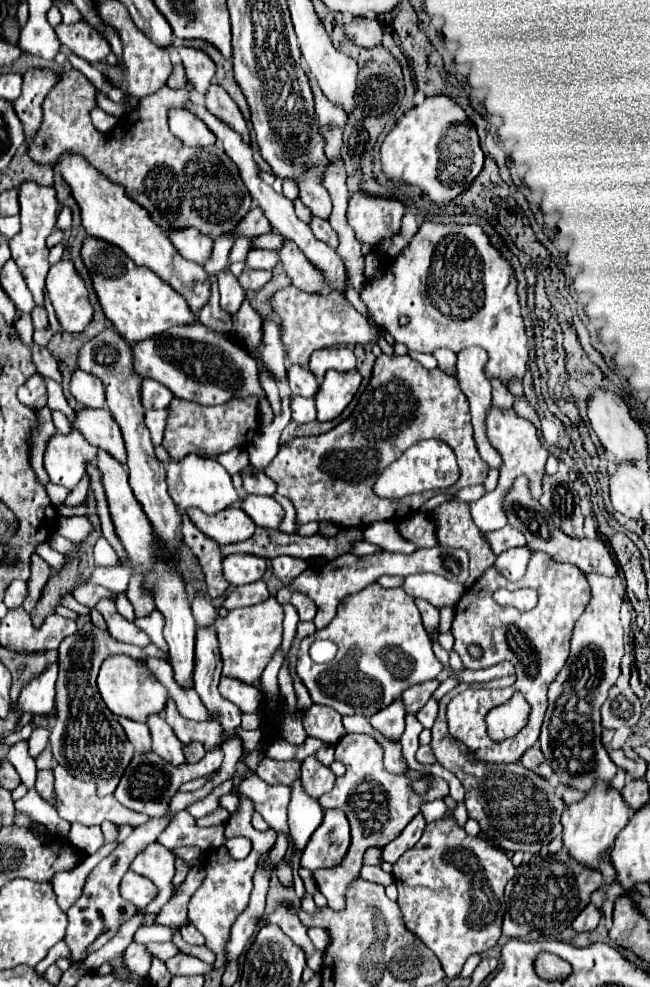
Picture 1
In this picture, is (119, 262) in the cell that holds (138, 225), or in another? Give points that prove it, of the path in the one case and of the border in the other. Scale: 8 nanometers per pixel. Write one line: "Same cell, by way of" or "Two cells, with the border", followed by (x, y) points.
Two cells, with the border (88, 235), (119, 246), (138, 267), (144, 266), (149, 268), (169, 286)

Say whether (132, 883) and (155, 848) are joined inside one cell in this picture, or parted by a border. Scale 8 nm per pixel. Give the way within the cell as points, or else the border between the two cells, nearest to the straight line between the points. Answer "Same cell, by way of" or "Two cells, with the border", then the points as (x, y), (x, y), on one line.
Two cells, with the border (130, 869), (151, 880), (158, 890), (157, 897), (143, 910)

